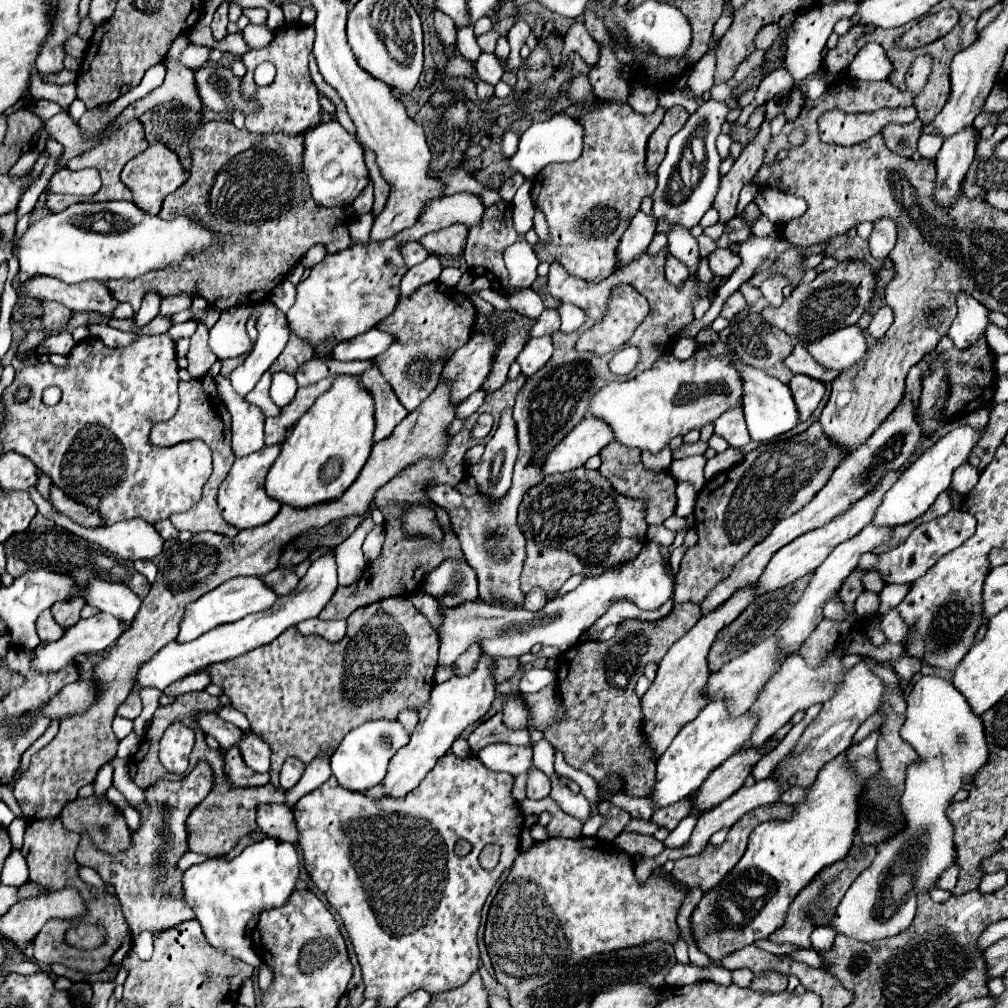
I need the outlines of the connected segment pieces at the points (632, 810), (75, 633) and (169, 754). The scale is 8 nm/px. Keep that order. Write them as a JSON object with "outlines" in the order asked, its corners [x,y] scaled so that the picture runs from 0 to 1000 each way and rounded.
{"outlines":[[[[620,786],[610,788],[608,792],[604,792],[610,800],[622,804],[626,808],[626,812],[634,812],[634,813],[644,813],[648,808],[648,796],[644,792],[626,792]]],[[[98,607],[98,609],[94,609],[94,611],[86,613],[86,615],[78,615],[72,623],[64,625],[64,629],[63,629],[61,635],[57,635],[57,637],[43,637],[43,639],[39,639],[33,645],[35,647],[35,651],[33,651],[33,663],[39,665],[39,667],[53,667],[53,665],[61,665],[68,657],[72,657],[72,653],[76,649],[102,647],[104,643],[108,643],[126,625],[126,621],[130,621],[130,619],[122,619],[114,611],[102,609],[102,607]]],[[[174,716],[164,724],[160,732],[158,754],[168,766],[182,768],[186,764],[191,738],[193,738],[193,726],[188,720]]]]}

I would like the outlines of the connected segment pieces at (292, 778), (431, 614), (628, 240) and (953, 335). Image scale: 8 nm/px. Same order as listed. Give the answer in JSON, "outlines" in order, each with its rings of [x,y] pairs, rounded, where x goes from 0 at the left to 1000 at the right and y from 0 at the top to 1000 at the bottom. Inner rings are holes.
{"outlines":[[[[285,752],[283,758],[281,758],[281,762],[279,762],[279,782],[281,784],[291,782],[297,776],[297,772],[299,772],[301,762],[303,762],[303,758],[299,754]]],[[[419,585],[409,588],[407,594],[414,605],[426,615],[429,623],[435,627],[438,613],[434,596]]],[[[640,210],[630,212],[630,216],[626,218],[626,222],[620,228],[620,232],[614,240],[614,246],[612,246],[616,264],[624,262],[626,258],[630,258],[630,254],[634,254],[636,250],[642,248],[642,244],[646,242],[648,234],[650,234],[650,226],[652,226],[652,218],[646,212],[640,212]]],[[[951,290],[949,306],[949,315],[945,317],[939,333],[949,345],[961,345],[977,331],[977,325],[981,321],[981,308],[965,294],[959,294],[959,290]]]]}

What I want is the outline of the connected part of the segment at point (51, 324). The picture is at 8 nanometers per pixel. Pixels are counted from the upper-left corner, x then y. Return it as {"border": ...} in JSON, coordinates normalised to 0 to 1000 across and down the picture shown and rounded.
{"border":[[[41,300],[41,304],[43,304],[43,315],[41,315],[43,325],[47,329],[61,329],[70,315],[70,308],[59,300]]]}

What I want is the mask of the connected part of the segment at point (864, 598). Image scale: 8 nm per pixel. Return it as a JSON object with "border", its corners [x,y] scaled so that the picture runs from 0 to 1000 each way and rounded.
{"border":[[[856,585],[854,591],[848,595],[848,605],[850,605],[850,611],[854,611],[854,613],[860,613],[870,603],[872,603],[872,591],[868,587]]]}

